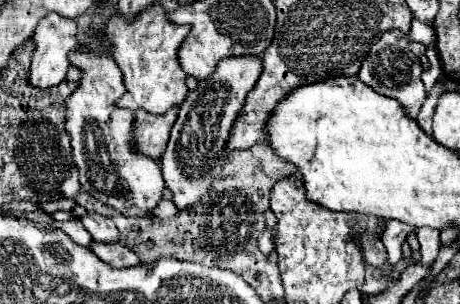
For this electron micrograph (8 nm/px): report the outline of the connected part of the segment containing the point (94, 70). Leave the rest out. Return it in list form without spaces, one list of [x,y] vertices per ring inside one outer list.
[[[87,44],[73,54],[73,64],[83,70],[83,78],[79,80],[75,92],[67,98],[65,128],[71,136],[73,160],[79,168],[81,186],[123,216],[155,220],[153,210],[163,198],[165,182],[159,164],[153,162],[153,158],[133,150],[133,110],[117,106],[117,92],[125,94],[119,66],[111,56],[93,54]]]

